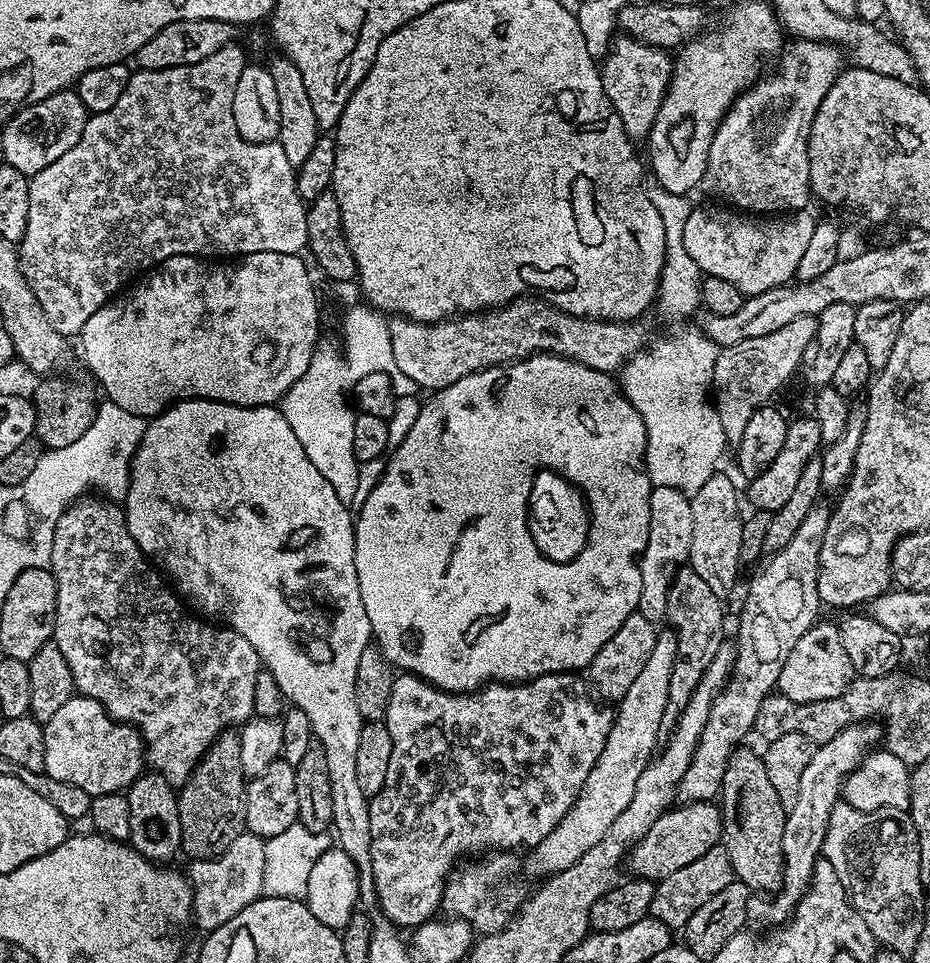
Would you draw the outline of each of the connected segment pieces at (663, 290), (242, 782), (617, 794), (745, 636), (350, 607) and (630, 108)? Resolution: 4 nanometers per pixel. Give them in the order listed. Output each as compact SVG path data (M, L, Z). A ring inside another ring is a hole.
M659 186L648 188L650 202L654 202L654 210L662 217L662 227L666 230L666 254L664 265L660 275L660 290L658 293L658 308L661 308L668 316L688 316L695 308L701 307L700 303L700 281L702 273L698 262L690 258L684 241L686 230L686 218L690 218L694 207L693 201L688 196L670 194L666 189Z
M225 734L216 739L190 774L190 778L179 789L178 818L182 818L180 847L189 861L209 860L222 854L246 830L246 777L240 757L240 738L236 734Z
M661 631L646 666L642 666L638 679L618 701L606 746L602 746L602 754L598 754L598 762L594 762L594 770L590 770L574 806L562 822L558 822L558 826L554 826L554 830L550 830L550 834L546 834L546 838L542 838L542 842L527 853L528 861L525 864L523 861L523 871L525 868L532 876L547 878L554 872L566 870L566 866L574 866L574 862L578 862L590 846L598 846L598 842L602 842L602 834L614 826L614 818L630 806L630 798L634 798L634 789L638 787L638 778L642 778L642 770L646 770L652 757L657 755L662 740L662 714L666 714L666 702L670 698L670 674L674 674L675 657L676 633Z
M827 507L812 508L810 514L806 514L802 526L798 526L794 538L790 538L790 542L786 542L782 550L771 553L771 556L763 561L759 569L761 572L749 582L744 605L740 608L740 625L737 626L734 637L736 661L732 673L729 674L724 689L710 706L710 718L706 718L706 726L694 750L694 758L690 766L686 766L686 774L682 774L682 782L676 787L676 795L683 803L693 804L699 800L715 801L719 797L720 784L726 773L728 759L743 741L740 739L755 729L758 706L762 706L767 696L773 695L778 678L782 674L782 666L786 666L786 658L790 658L790 650L794 650L794 646L798 646L798 638L802 638L802 634L806 634L806 630L810 630L813 624L817 623L819 616L816 615L822 611L818 594L818 566L822 554L822 538L826 534L829 515Z
M181 398L147 421L144 436L140 439L136 453L132 455L132 481L128 484L128 494L122 507L124 520L128 524L134 542L138 542L138 546L149 561L159 565L170 580L172 575L171 583L178 589L179 595L184 598L189 596L201 608L199 611L205 617L216 618L212 616L221 612L228 619L225 620L227 627L242 634L242 638L246 638L246 642L254 646L261 665L274 678L274 682L278 682L285 701L291 707L302 710L306 718L310 718L312 735L326 754L326 766L330 773L330 799L334 809L331 831L334 833L335 847L341 848L357 866L360 874L360 904L375 905L376 887L372 877L372 855L370 854L370 810L368 809L370 797L362 794L357 773L358 741L366 721L362 718L362 714L358 714L358 705L354 703L354 677L358 670L358 658L362 650L366 650L373 635L370 618L366 618L366 606L362 606L362 590L358 590L358 570L354 570L356 526L349 505L340 501L338 494L334 494L334 486L330 486L330 482L326 482L326 478L322 478L322 474L314 467L314 462L306 458L306 450L302 450L302 442L298 442L294 430L290 430L290 422L286 422L279 407L271 404L238 406L221 400Z
M620 34L617 37L611 41L607 56L603 57L600 77L614 110L622 118L626 134L640 142L647 137L650 118L655 116L658 107L658 95L652 89L656 84L656 68L667 69L670 56L665 49L643 44L632 36Z

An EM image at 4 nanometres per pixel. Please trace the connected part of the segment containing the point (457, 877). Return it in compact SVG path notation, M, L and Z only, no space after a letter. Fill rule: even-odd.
M496 850L472 862L477 862L477 864L472 864L469 868L461 867L445 883L443 911L449 917L459 918L471 924L473 929L480 934L497 932L505 928L512 921L512 917L519 912L522 903L519 886L508 884L508 879L515 874L516 868L518 872L518 860L516 864L512 856L515 855L511 851Z

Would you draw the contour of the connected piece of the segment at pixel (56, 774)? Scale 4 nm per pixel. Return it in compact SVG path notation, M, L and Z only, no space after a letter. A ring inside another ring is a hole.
M73 694L70 702L65 702L49 720L43 721L46 738L46 762L44 772L50 778L58 778L58 782L70 782L70 786L78 786L86 790L86 794L101 796L124 792L145 771L146 753L144 740L140 731L131 724L124 724L104 711L102 702L89 696Z

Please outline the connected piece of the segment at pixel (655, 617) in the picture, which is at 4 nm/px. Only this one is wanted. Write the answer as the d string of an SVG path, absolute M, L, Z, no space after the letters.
M655 486L650 494L650 534L638 557L642 574L642 594L638 611L642 618L660 622L668 614L668 591L676 571L688 564L690 538L694 538L694 514L689 493L670 486Z

